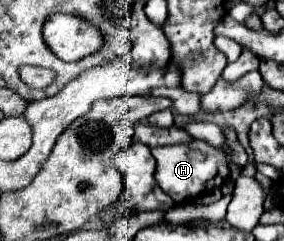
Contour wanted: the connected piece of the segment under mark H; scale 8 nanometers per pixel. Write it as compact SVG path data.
M223 127L227 139L231 139L231 147L229 149L217 149L211 147L205 141L193 141L189 145L169 145L169 147L153 147L151 153L157 159L157 171L155 171L155 179L159 183L159 187L173 197L175 203L185 203L191 201L195 197L199 197L205 189L213 189L213 187L221 187L223 181L229 177L229 161L237 161L239 165L247 163L247 153L245 149L239 145L237 135L233 129Z

